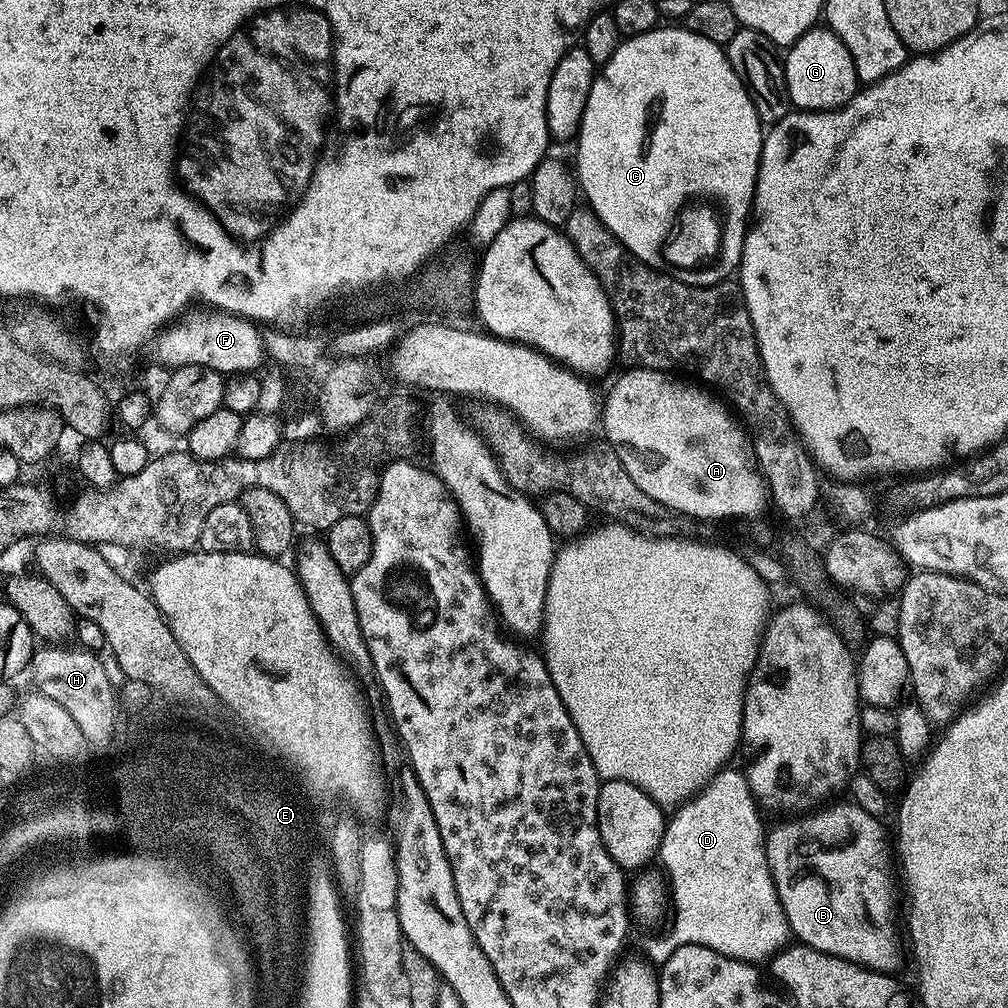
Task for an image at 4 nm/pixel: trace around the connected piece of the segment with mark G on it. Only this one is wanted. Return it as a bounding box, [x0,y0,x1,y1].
[782,26,858,112]

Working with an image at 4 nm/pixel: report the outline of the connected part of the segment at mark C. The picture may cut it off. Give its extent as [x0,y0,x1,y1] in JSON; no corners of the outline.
[574,26,765,236]

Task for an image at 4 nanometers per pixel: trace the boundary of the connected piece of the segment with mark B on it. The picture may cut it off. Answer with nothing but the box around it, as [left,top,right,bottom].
[766,804,900,974]

